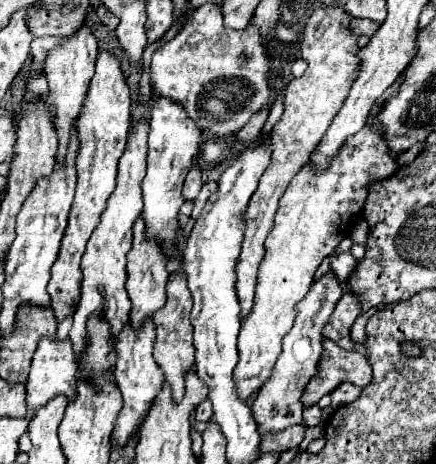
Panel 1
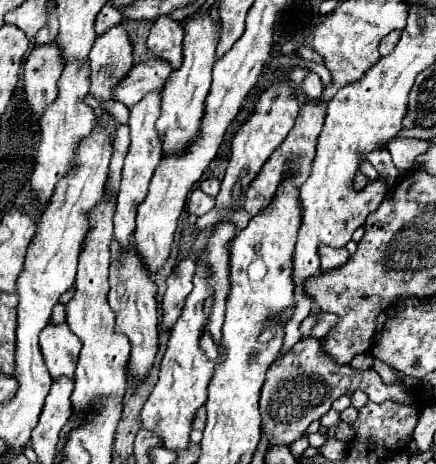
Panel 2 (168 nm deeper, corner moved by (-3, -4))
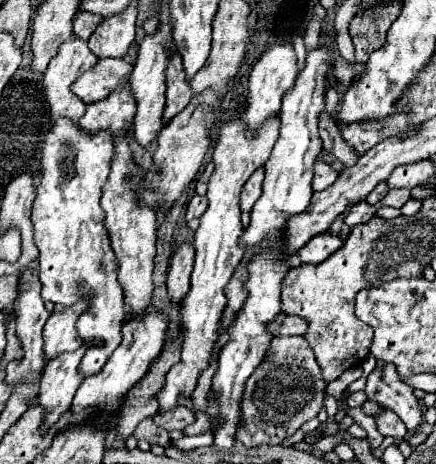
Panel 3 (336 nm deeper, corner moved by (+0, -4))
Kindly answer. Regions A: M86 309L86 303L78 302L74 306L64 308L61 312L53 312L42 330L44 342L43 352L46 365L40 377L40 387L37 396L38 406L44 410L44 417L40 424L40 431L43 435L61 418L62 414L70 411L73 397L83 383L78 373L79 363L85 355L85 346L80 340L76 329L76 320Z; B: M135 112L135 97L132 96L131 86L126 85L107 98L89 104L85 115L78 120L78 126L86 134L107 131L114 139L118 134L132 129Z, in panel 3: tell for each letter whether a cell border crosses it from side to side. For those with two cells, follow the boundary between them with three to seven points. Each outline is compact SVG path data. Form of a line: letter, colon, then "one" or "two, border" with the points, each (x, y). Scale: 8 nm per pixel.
A: two, border (81, 346), (73, 351), (64, 351), (46, 361)
B: one

